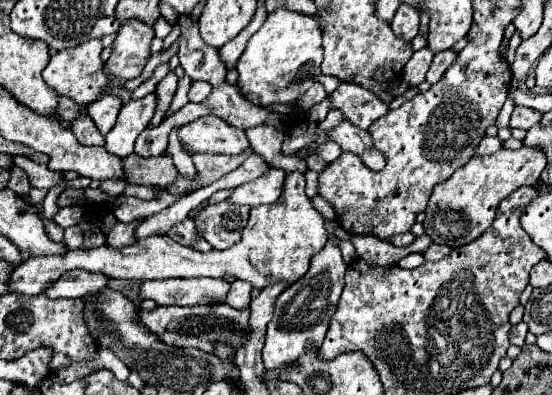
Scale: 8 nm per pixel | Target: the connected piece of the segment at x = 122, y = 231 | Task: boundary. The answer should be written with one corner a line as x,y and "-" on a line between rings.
133,221
133,223
115,223
115,227
111,229
111,233
107,235
107,245
111,247
127,247
127,245
133,245
135,243
135,237
133,237
133,231
135,227
139,225
141,221

